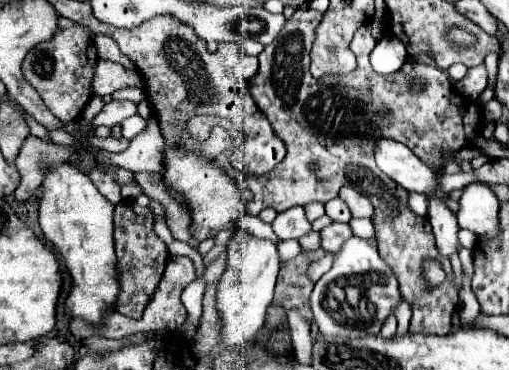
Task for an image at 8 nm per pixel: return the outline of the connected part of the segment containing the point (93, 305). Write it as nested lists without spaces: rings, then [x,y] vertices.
[[[58,163],[44,171],[38,217],[44,237],[52,243],[52,247],[58,247],[74,281],[66,299],[66,311],[92,325],[102,323],[104,311],[112,309],[110,303],[114,301],[114,291],[118,291],[118,283],[114,283],[112,209],[114,205],[104,199],[90,177],[78,167]]]

